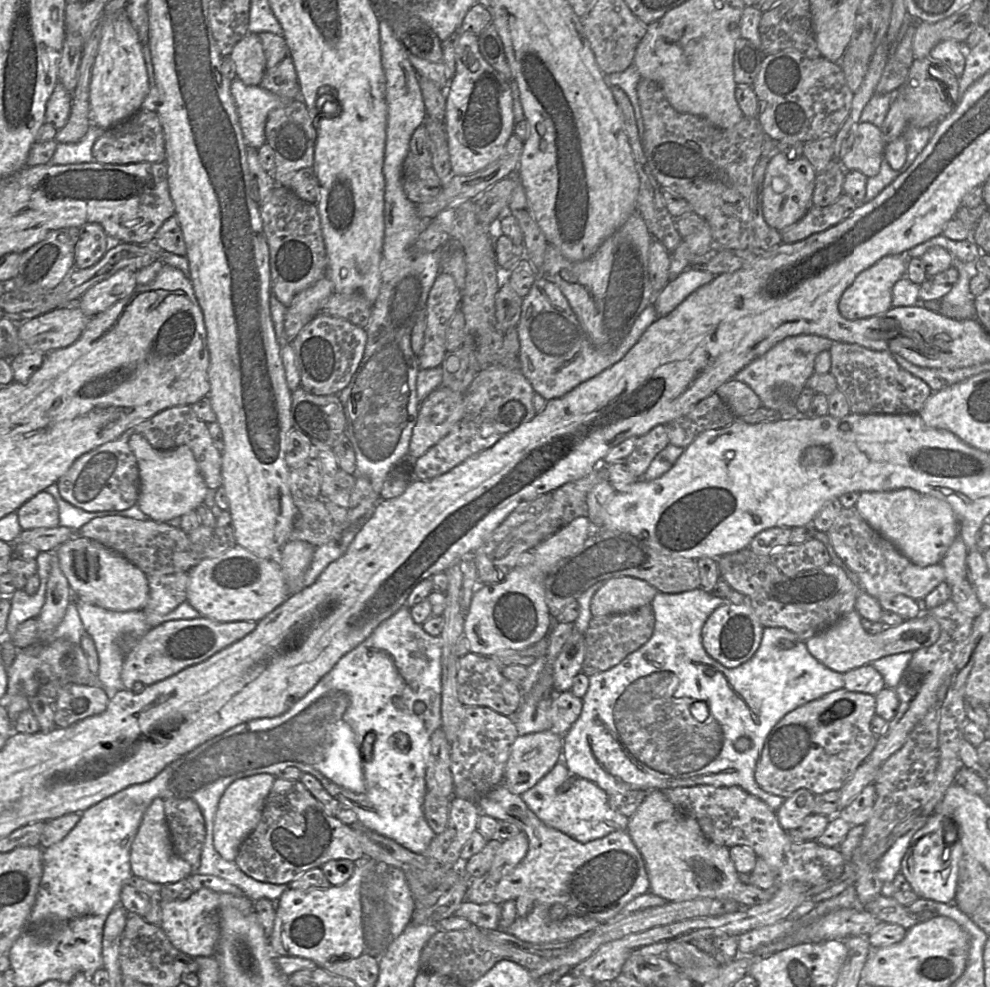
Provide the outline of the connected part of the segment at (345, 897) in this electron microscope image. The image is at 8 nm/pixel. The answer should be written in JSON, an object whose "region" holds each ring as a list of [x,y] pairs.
{"region":[[[363,857],[354,863],[352,876],[339,886],[309,890],[287,888],[282,893],[270,934],[270,945],[276,955],[306,958],[318,967],[324,967],[331,959],[357,958],[366,952],[362,883],[371,871],[376,870],[377,862]]]}

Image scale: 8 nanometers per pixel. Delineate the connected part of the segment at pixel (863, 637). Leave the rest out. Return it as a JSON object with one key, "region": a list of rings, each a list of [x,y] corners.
{"region":[[[854,609],[804,642],[810,654],[820,663],[831,670],[845,673],[887,655],[914,652],[929,647],[939,639],[939,636],[939,623],[927,613],[921,613],[913,619],[903,619],[897,626],[885,626],[877,634],[869,634],[861,625],[861,616]]]}

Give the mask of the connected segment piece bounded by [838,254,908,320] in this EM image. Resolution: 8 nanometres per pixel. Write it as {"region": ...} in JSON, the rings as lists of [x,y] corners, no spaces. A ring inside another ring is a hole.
{"region":[[[894,254],[881,258],[874,265],[861,272],[843,292],[838,310],[847,320],[858,320],[884,314],[892,308],[892,289],[895,283],[906,276],[908,257]]]}

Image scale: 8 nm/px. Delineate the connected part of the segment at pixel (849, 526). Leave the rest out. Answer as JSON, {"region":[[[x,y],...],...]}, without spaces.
{"region":[[[855,507],[843,508],[826,534],[836,554],[858,576],[858,585],[876,599],[882,594],[902,594],[921,600],[946,580],[940,563],[925,567],[914,564],[874,530]]]}

